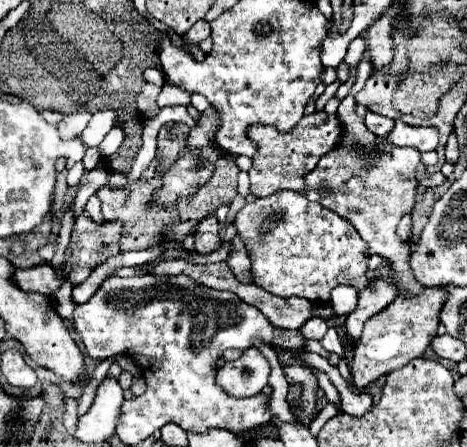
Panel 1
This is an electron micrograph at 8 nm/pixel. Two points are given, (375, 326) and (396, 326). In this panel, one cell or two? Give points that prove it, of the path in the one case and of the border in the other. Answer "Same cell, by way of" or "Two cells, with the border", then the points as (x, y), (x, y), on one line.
Same cell, by way of (385, 330)

